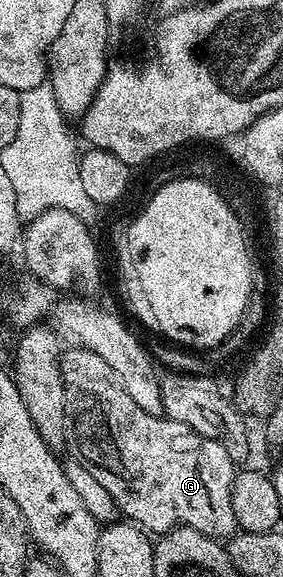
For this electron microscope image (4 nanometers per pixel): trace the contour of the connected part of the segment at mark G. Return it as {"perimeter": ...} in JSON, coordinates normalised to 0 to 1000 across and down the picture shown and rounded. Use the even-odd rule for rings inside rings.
{"perimeter":[[[251,601],[216,619],[223,669],[230,671],[230,737],[244,745],[244,771],[265,776],[279,795],[357,842],[406,865],[406,880],[445,901],[548,927],[661,910],[763,934],[802,934],[834,922],[816,846],[837,818],[837,802],[795,782],[777,764],[746,764],[654,733],[544,723],[498,712],[456,678],[428,671],[428,657],[339,612],[311,605]]]}

